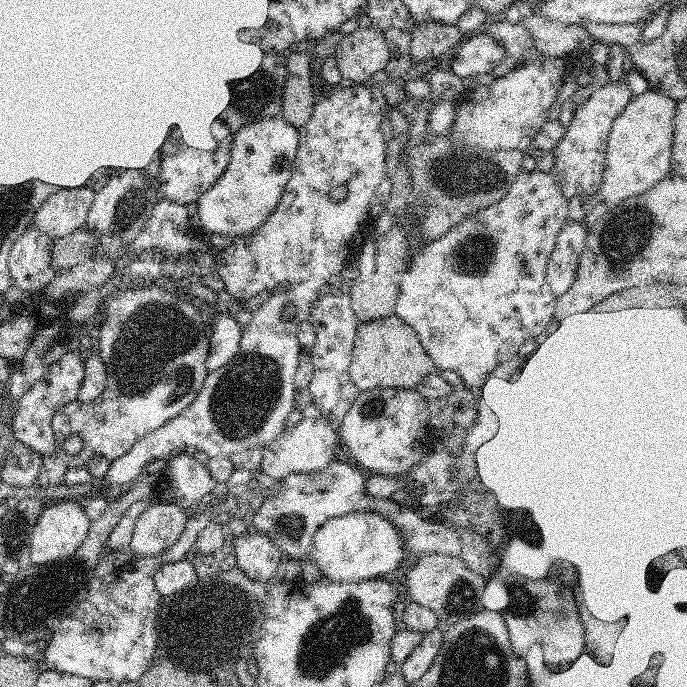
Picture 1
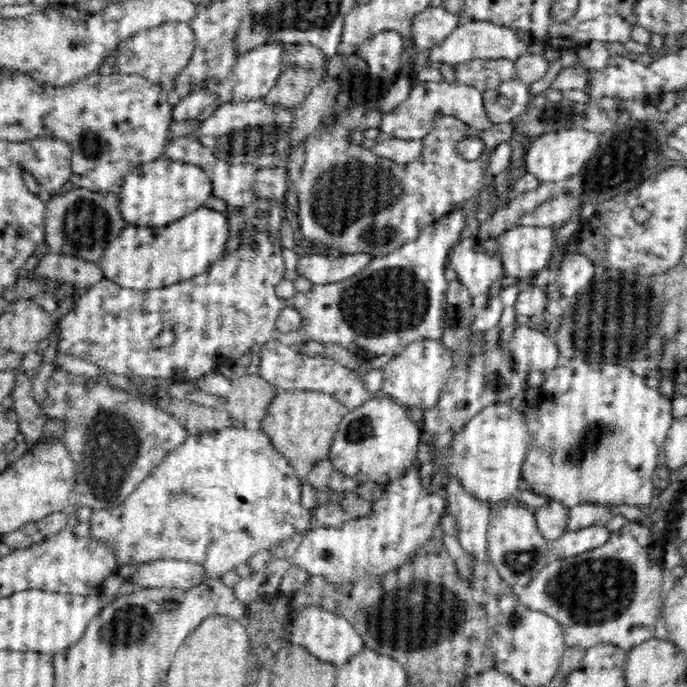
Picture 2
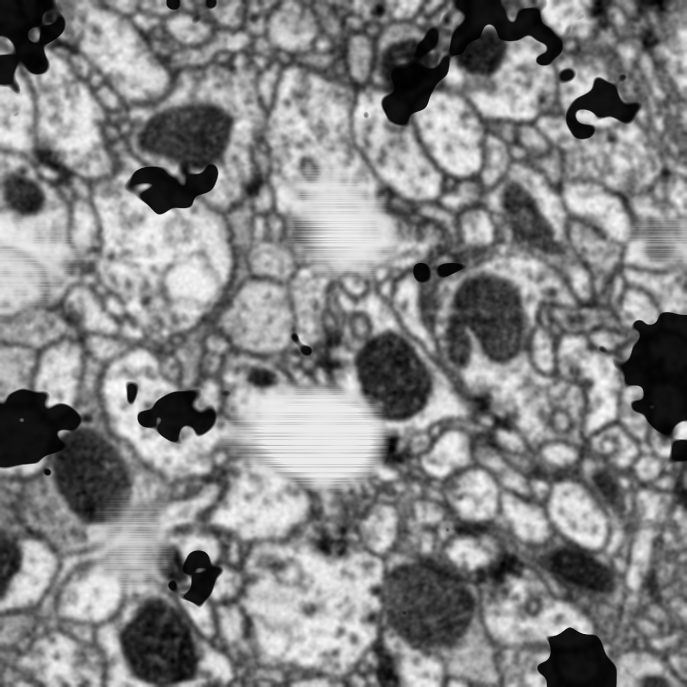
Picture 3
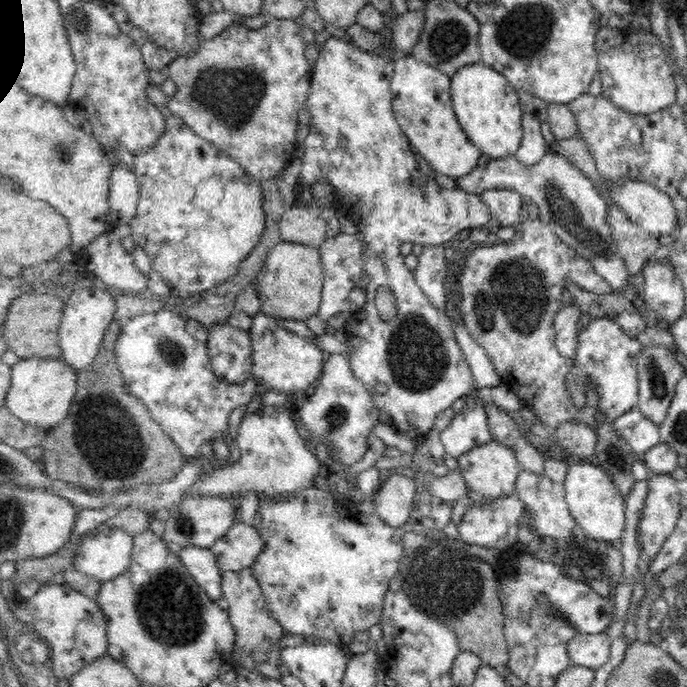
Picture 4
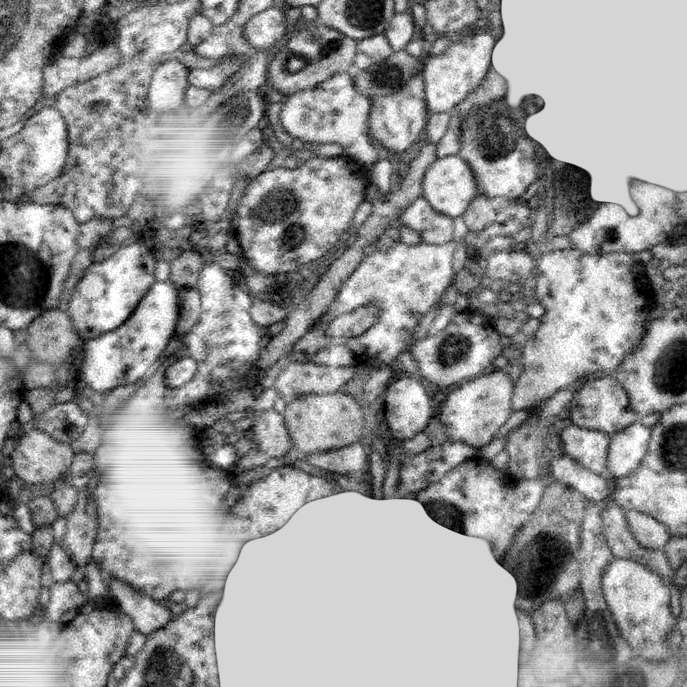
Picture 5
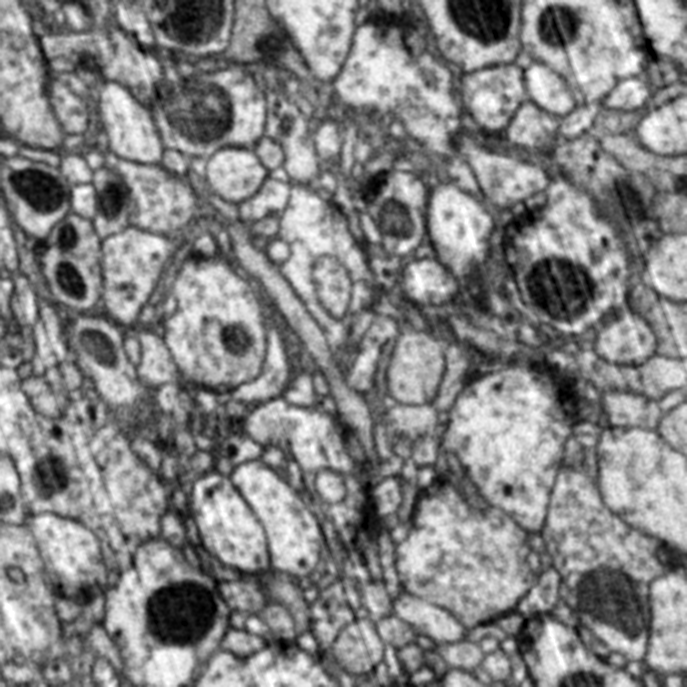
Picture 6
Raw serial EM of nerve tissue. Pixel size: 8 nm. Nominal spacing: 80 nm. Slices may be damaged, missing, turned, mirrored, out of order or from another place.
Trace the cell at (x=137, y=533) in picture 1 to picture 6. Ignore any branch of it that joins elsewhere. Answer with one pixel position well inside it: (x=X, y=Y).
(x=234, y=173)

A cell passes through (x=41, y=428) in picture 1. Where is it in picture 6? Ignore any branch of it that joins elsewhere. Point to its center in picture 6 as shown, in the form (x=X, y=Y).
(x=131, y=260)

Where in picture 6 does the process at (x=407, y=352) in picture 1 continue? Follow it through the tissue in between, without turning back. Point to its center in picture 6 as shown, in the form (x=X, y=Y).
(x=415, y=369)

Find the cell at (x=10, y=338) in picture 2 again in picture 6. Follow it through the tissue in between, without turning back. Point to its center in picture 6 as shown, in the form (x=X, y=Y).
(x=357, y=648)

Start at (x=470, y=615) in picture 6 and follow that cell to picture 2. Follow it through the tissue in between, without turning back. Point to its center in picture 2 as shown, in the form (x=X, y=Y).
(x=117, y=437)

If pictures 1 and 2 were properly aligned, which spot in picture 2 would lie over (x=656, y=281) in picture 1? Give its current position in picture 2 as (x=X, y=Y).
(x=166, y=669)

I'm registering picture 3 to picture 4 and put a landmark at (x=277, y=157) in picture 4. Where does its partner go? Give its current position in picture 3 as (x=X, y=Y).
(x=242, y=190)

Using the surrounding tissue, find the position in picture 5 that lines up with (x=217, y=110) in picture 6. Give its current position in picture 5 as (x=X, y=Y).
(x=499, y=149)

